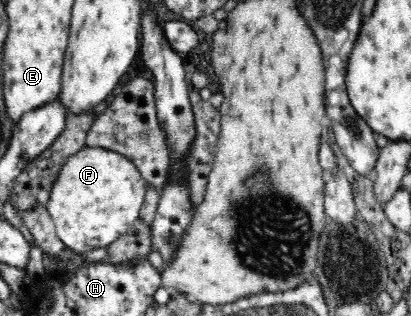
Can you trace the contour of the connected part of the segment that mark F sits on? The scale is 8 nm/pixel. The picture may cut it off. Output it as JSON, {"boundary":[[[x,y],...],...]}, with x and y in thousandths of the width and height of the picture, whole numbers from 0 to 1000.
{"boundary":[[[204,465],[187,481],[187,491],[173,491],[173,503],[153,522],[109,646],[131,699],[139,750],[173,794],[200,804],[263,782],[324,725],[324,706],[336,693],[355,604],[358,589],[343,551],[302,491],[246,465]]]}

